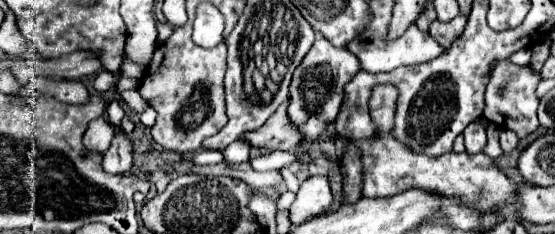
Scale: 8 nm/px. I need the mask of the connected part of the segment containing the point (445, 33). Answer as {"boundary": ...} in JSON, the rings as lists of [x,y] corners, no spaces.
{"boundary":[[[456,16],[454,20],[450,20],[450,22],[446,22],[446,24],[434,20],[434,22],[432,22],[432,28],[430,28],[430,36],[432,36],[442,48],[450,48],[452,42],[458,40],[458,36],[462,36],[464,26],[466,26],[466,16]]]}

